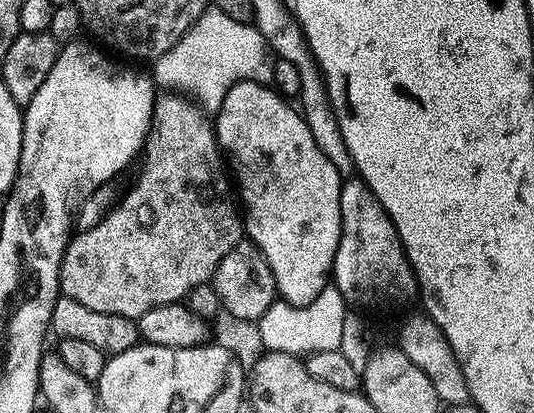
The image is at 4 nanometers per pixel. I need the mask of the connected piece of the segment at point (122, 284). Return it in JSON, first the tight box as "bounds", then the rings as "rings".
{"bounds":[58,98,244,320],"rings":[[[158,98],[154,101],[152,131],[144,148],[146,165],[143,166],[142,173],[139,174],[138,182],[135,184],[134,189],[127,196],[125,193],[98,225],[93,226],[87,232],[79,231],[71,239],[70,245],[66,247],[66,253],[62,255],[62,265],[58,271],[61,295],[72,298],[76,302],[90,307],[92,310],[100,310],[100,314],[120,314],[124,318],[137,320],[139,316],[148,314],[148,310],[152,310],[156,306],[185,301],[191,289],[207,283],[211,279],[216,266],[222,261],[224,254],[235,251],[239,247],[238,239],[243,239],[244,224],[240,219],[239,209],[236,207],[236,196],[232,191],[232,184],[228,179],[227,169],[224,167],[224,156],[218,147],[218,138],[211,121],[209,124],[208,121],[204,120],[206,118],[203,116],[203,113],[187,101],[178,98],[172,99],[176,100],[162,100],[162,98]]]}

